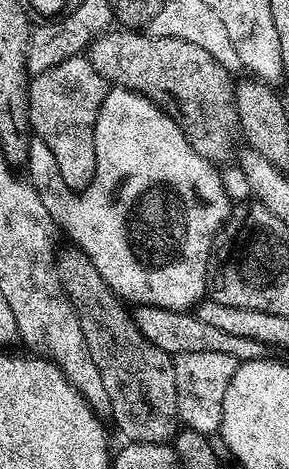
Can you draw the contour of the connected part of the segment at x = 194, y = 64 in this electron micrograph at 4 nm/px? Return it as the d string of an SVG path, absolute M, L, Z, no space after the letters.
M108 29L89 46L91 64L108 84L137 91L152 101L179 107L177 122L193 149L210 156L211 143L227 135L227 127L235 127L236 78L222 63L190 41L173 36L152 35L139 29Z

